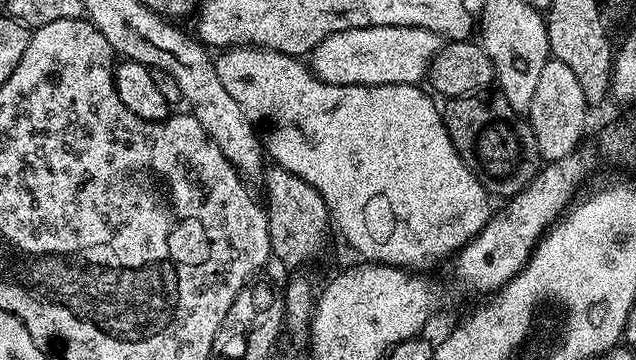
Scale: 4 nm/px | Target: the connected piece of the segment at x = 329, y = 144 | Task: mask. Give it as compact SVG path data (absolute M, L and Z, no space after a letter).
M234 46L222 51L216 57L215 63L217 73L227 94L231 94L231 98L235 98L235 102L239 102L239 106L247 114L249 121L258 129L263 130L263 147L271 157L272 163L283 170L291 170L291 174L303 178L303 182L307 182L311 186L315 186L315 190L319 190L323 202L329 208L332 227L336 231L337 228L341 231L342 238L361 255L358 257L374 264L390 264L406 270L429 270L425 268L439 263L444 256L450 255L449 257L452 257L460 252L468 240L474 240L477 237L479 230L483 230L483 226L489 220L491 215L490 193L455 150L445 129L442 109L439 104L437 108L436 102L438 103L438 101L428 91L425 93L424 87L415 84L384 84L367 88L364 84L328 84L313 75L306 65L304 68L301 65L304 63L298 57L256 46Z

